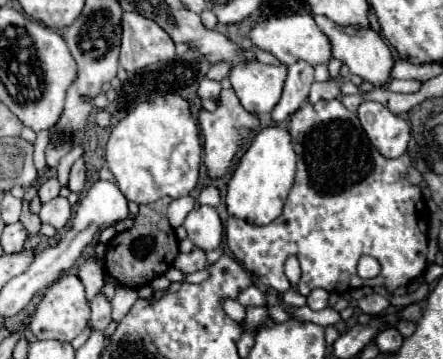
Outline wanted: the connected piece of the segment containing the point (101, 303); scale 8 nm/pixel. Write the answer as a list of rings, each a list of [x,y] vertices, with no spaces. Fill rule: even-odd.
[[[97,293],[91,301],[91,329],[105,331],[111,323],[111,303],[103,293]]]

